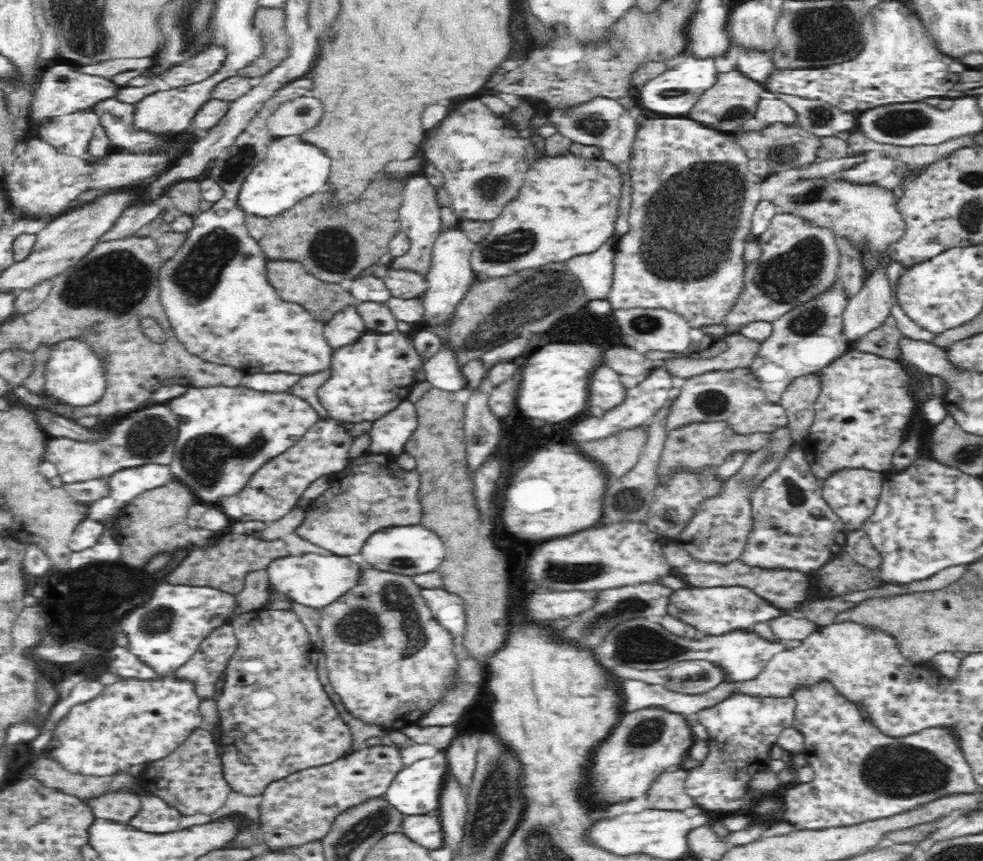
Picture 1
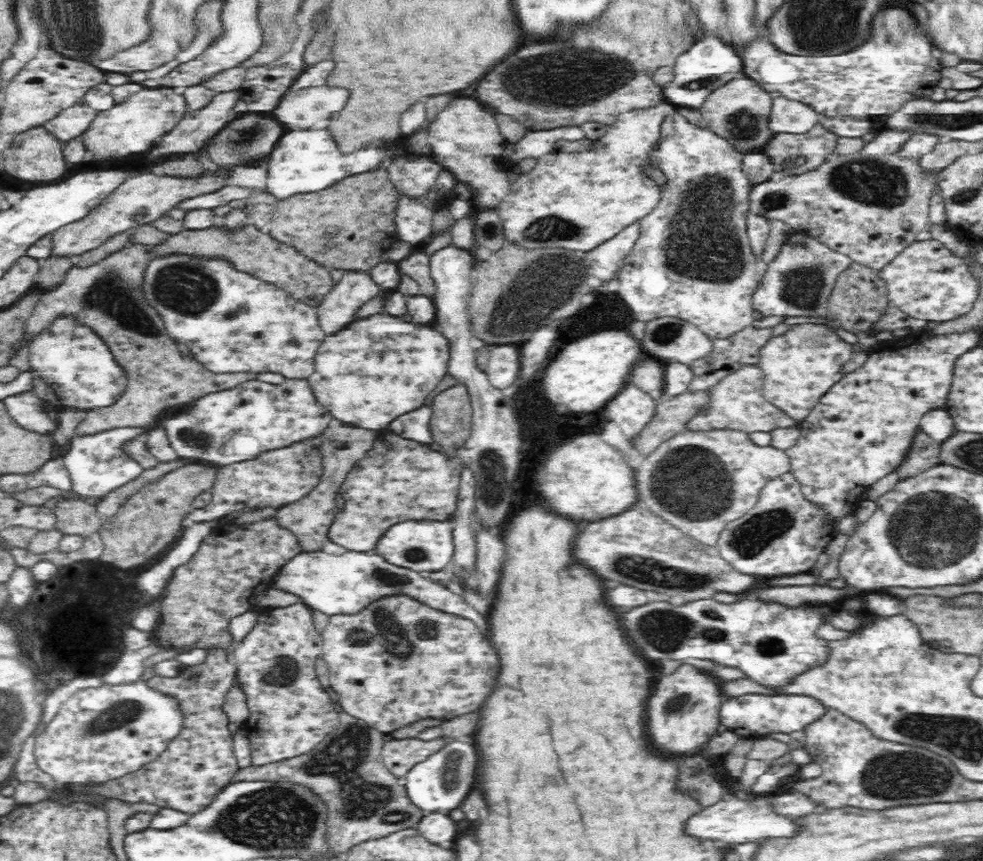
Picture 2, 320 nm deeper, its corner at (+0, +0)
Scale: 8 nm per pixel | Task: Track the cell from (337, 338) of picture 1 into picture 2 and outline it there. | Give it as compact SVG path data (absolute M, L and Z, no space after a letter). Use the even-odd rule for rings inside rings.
M368 271L344 272L336 287L316 306L321 328L327 335L344 330L358 319L360 308L383 292L371 280Z

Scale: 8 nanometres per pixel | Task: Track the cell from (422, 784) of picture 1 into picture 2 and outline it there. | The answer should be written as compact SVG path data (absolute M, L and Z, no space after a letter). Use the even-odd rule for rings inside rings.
M470 740L464 742L450 742L436 754L427 756L426 760L415 764L405 775L402 784L406 789L407 798L426 812L440 812L448 814L450 810L458 808L460 802L466 798L466 794L472 790L470 784L474 784L474 770L476 770L476 754L474 746L468 744Z

